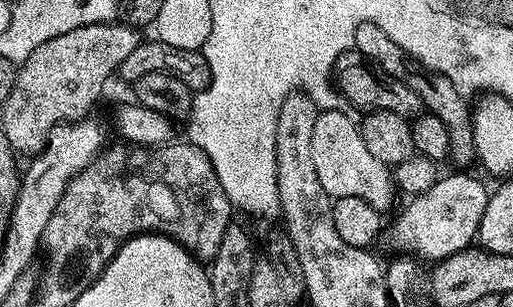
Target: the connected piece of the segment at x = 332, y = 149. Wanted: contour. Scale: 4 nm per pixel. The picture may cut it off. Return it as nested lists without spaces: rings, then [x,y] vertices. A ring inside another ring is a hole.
[[[344,109],[320,111],[315,120],[315,126],[311,128],[311,164],[315,166],[315,176],[319,184],[328,192],[330,198],[336,200],[343,196],[359,196],[359,200],[367,200],[376,210],[388,211],[387,208],[393,202],[395,195],[395,183],[390,167],[384,166],[371,152],[367,152],[367,144],[363,144],[360,125],[345,115]]]

